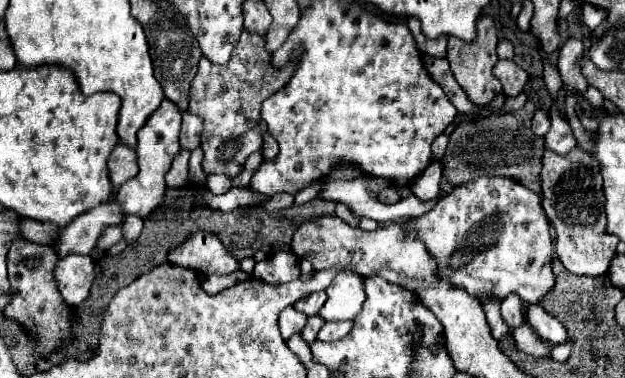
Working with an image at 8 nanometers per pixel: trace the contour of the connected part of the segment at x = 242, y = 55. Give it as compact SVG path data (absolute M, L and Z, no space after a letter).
M243 29L231 61L227 65L215 65L203 57L199 61L199 71L191 85L191 99L189 99L189 111L197 113L203 119L203 133L201 133L201 149L205 153L203 157L203 171L213 175L221 173L229 179L237 177L243 171L245 159L261 149L263 145L263 131L267 131L265 121L261 119L261 103L263 99L271 97L271 93L279 91L293 75L296 61L302 55L303 48L295 49L295 59L288 65L279 69L273 69L269 65L271 53L265 51L265 39L263 35L249 33Z

